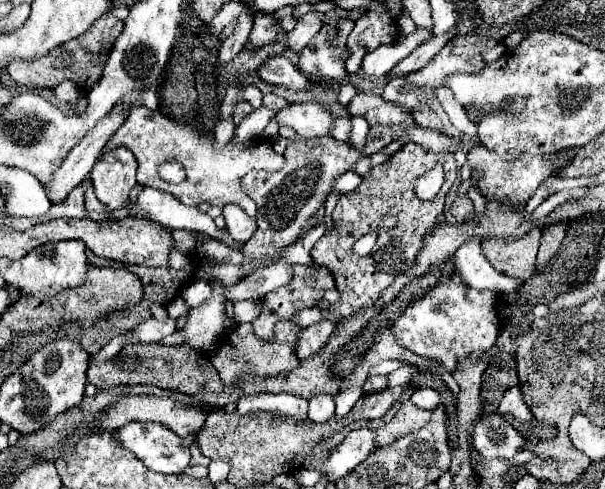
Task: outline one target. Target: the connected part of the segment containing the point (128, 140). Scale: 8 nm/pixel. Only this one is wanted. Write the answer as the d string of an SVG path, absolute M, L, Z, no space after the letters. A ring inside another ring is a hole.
M144 106L132 108L126 122L116 130L112 140L108 142L106 150L114 146L126 146L134 152L138 160L138 182L142 186L158 188L162 192L172 194L176 200L180 200L184 206L198 206L202 202L212 204L238 204L246 214L252 218L256 216L256 204L242 192L240 178L250 170L280 170L284 166L284 156L276 154L272 150L270 140L250 140L250 142L238 142L230 150L224 146L222 150L214 150L214 138L196 134L190 126L172 122L168 116L160 114L160 110L148 110ZM164 162L180 162L186 170L186 178L180 184L164 182L158 176L158 168Z

